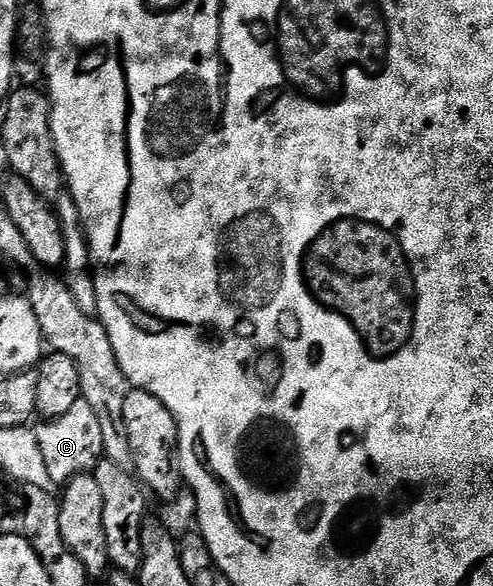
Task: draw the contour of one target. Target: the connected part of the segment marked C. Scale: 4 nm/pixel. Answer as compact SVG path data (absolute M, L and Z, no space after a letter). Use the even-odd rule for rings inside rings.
M85 398L76 402L72 410L60 417L47 419L36 428L40 438L40 450L48 465L48 475L55 486L65 486L78 475L93 473L99 460L103 459L106 443L102 429L102 416Z

